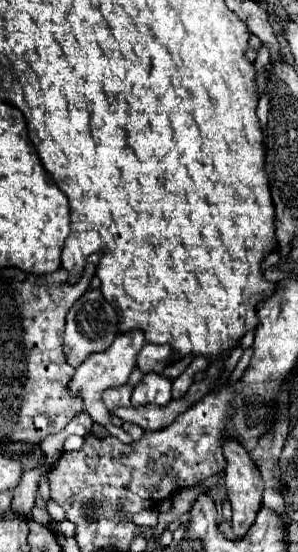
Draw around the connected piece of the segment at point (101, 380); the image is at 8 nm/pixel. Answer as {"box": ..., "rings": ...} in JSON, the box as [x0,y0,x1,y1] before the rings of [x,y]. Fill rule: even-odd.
{"box":[70,331,144,443],"rings":[[[128,331],[128,333],[120,333],[114,343],[110,345],[110,349],[102,351],[102,353],[92,353],[74,373],[72,381],[70,381],[70,391],[72,393],[80,393],[82,399],[84,399],[84,409],[90,413],[90,417],[104,425],[114,437],[118,437],[120,441],[124,443],[132,443],[132,437],[122,429],[122,427],[116,427],[110,423],[110,411],[104,407],[104,403],[100,401],[100,393],[108,387],[120,387],[128,381],[130,373],[136,369],[136,357],[140,353],[140,349],[144,347],[144,333],[142,331]]]}

